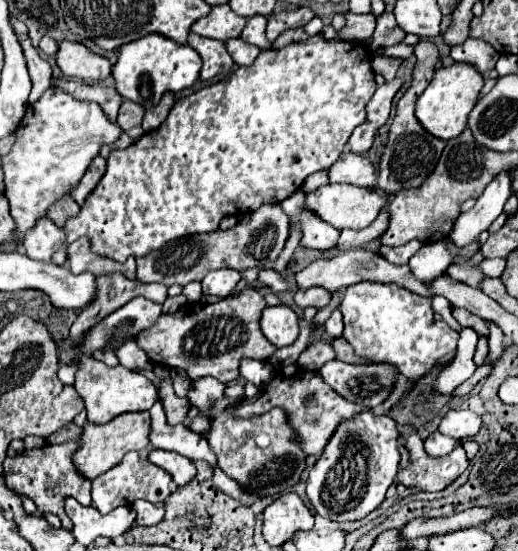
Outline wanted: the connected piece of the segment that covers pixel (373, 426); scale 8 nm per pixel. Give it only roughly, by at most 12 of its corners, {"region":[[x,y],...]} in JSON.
{"region":[[340,422],[306,480],[316,514],[378,508],[398,472],[396,422]]}

